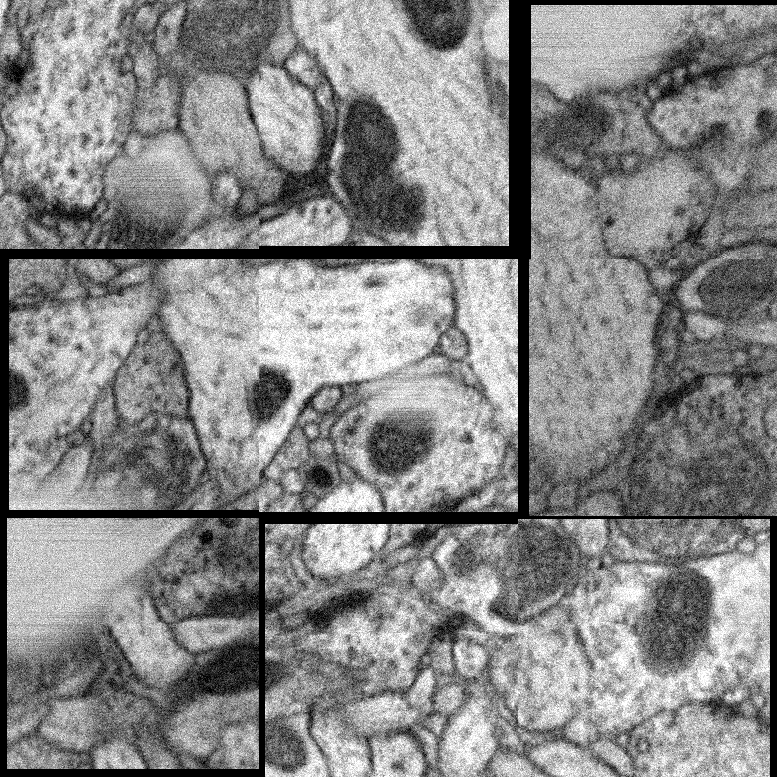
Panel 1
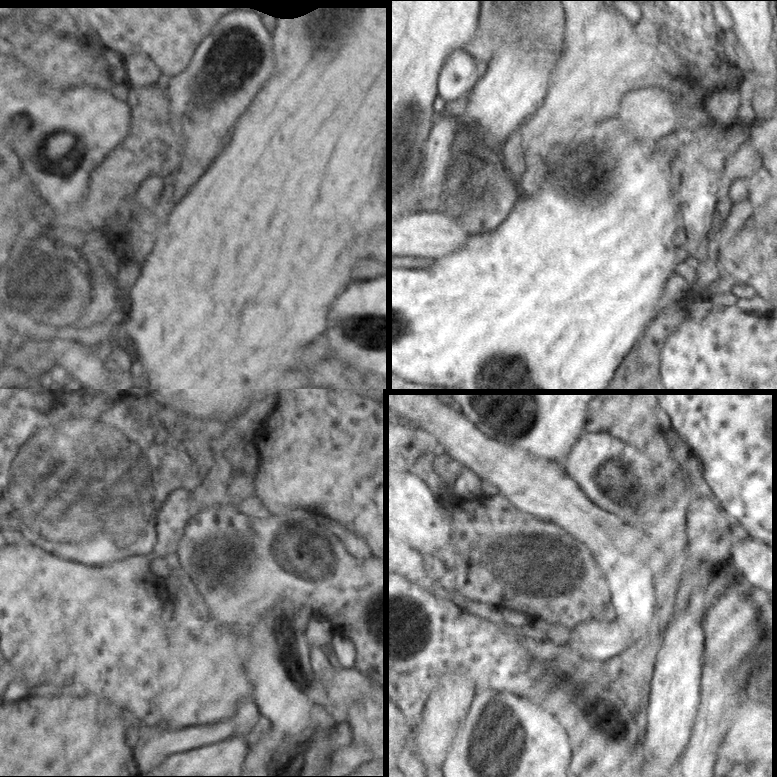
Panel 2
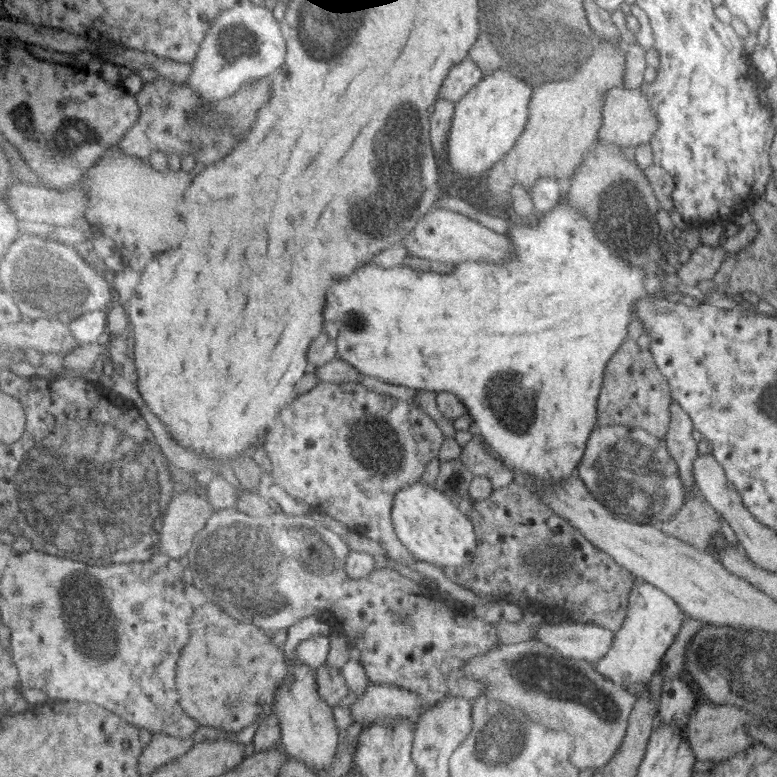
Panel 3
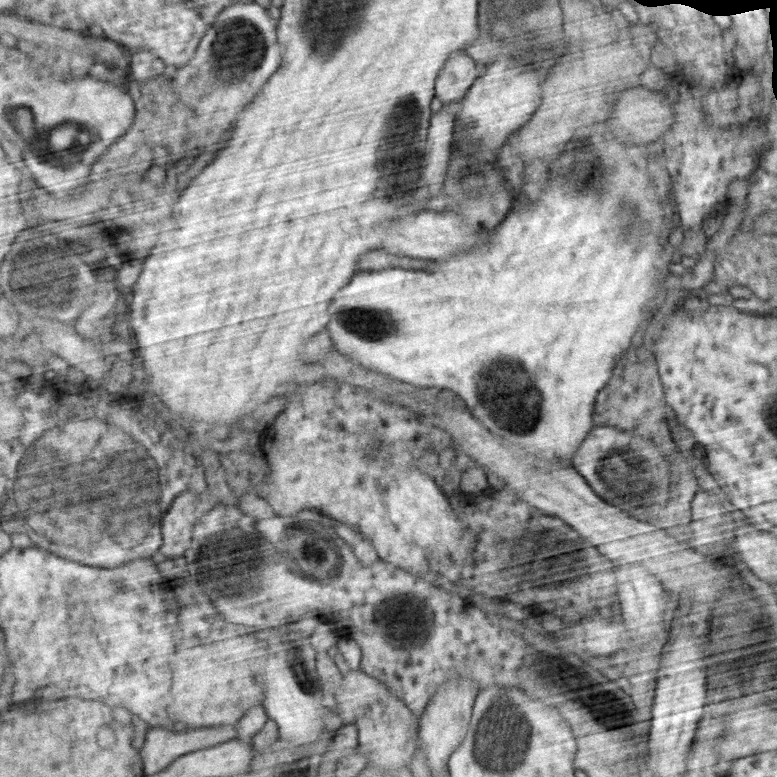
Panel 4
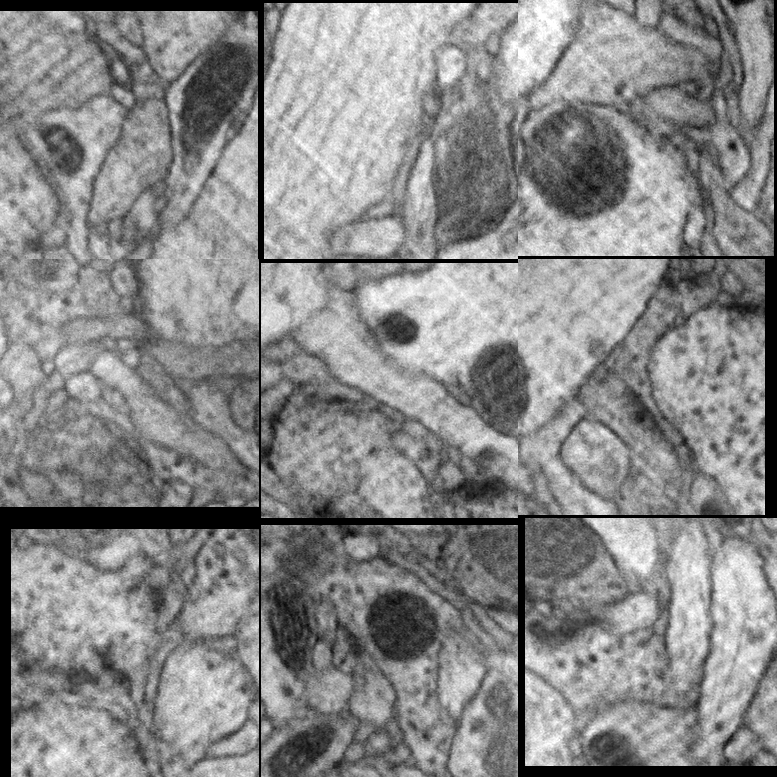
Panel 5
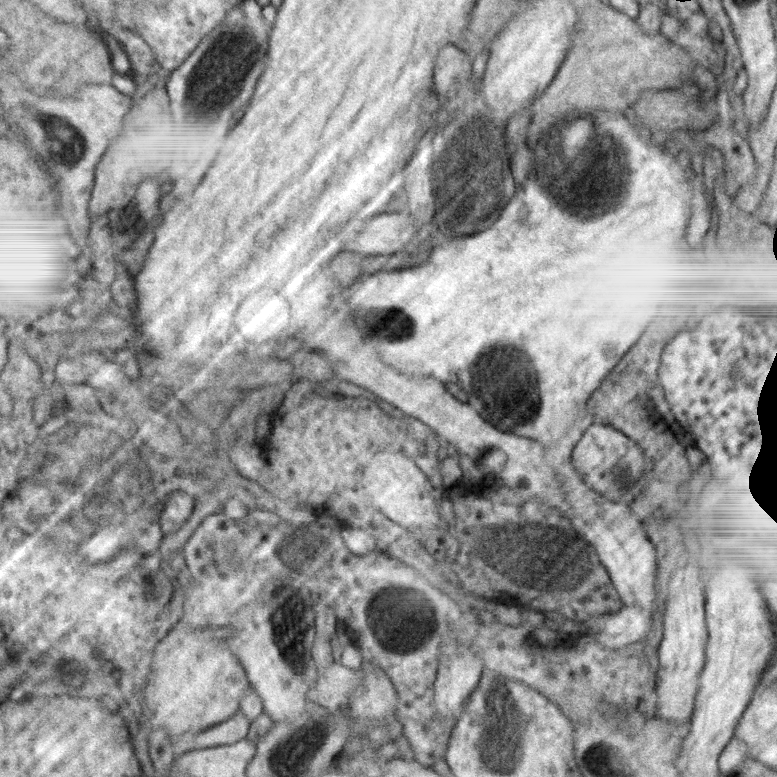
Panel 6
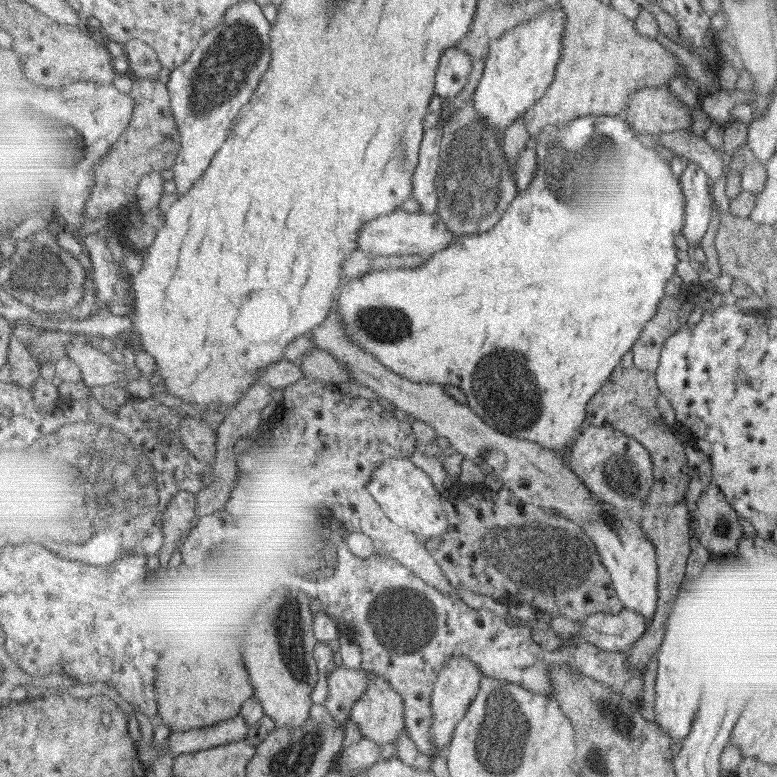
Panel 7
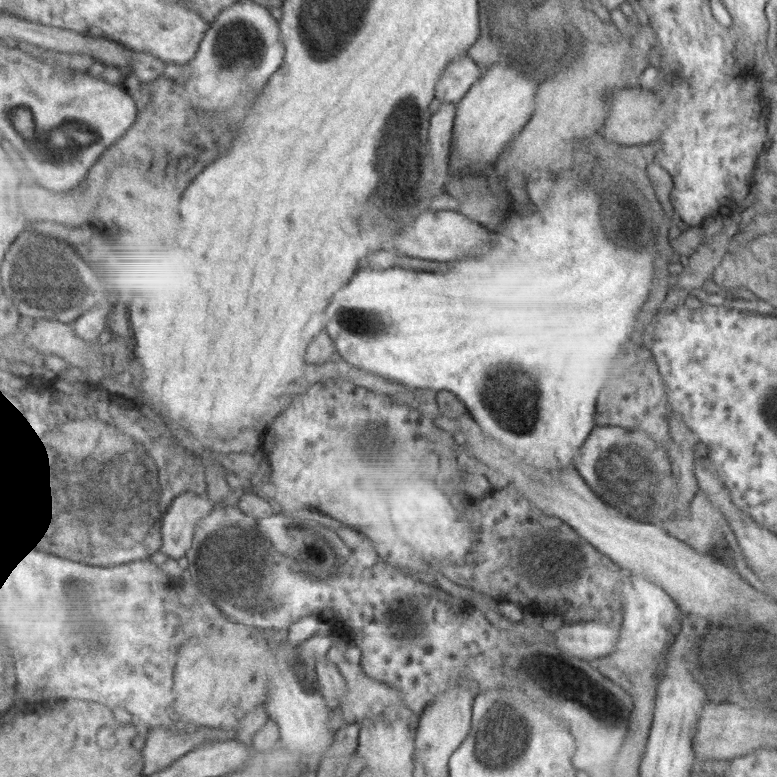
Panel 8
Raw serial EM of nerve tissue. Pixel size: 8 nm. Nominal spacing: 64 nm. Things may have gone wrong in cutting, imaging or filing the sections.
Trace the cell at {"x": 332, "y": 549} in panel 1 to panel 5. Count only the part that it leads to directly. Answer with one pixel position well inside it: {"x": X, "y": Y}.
{"x": 390, "y": 480}

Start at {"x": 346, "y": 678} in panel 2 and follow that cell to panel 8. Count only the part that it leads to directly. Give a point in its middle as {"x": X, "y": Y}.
{"x": 368, "y": 697}

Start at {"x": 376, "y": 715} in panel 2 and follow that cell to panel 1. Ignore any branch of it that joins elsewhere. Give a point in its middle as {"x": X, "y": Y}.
{"x": 397, "y": 765}

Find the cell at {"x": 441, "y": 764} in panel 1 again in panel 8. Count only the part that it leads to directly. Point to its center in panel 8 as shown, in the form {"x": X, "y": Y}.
{"x": 298, "y": 703}

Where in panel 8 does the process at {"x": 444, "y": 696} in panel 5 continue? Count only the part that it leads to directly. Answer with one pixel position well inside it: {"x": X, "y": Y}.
{"x": 447, "y": 724}

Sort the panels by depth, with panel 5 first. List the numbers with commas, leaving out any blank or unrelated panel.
5, 6, 7, 2, 4, 8, 3, 1

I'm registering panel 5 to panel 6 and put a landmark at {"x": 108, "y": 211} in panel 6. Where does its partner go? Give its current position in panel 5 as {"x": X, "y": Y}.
{"x": 107, "y": 221}

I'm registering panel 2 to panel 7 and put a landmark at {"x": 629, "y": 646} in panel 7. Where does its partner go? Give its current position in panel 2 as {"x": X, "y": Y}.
{"x": 624, "y": 652}

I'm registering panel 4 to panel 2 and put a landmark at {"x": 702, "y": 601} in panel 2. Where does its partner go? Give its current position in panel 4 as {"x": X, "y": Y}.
{"x": 707, "y": 595}

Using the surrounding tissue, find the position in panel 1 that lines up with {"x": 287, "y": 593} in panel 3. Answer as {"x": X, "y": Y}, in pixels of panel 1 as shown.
{"x": 494, "y": 599}

